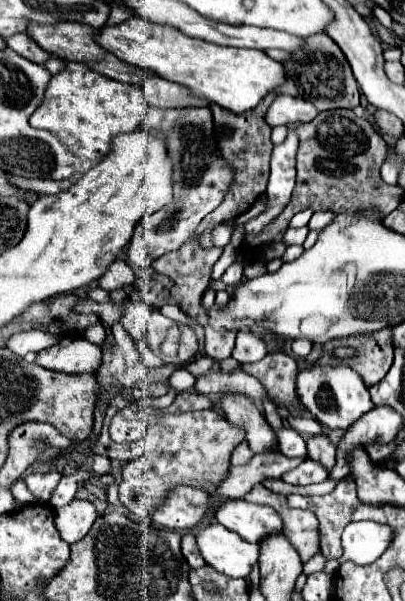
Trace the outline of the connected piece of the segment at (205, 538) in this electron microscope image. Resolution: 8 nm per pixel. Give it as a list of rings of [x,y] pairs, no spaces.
[[[221,524],[203,528],[197,546],[205,562],[229,578],[247,578],[259,560],[259,544],[245,542]]]

